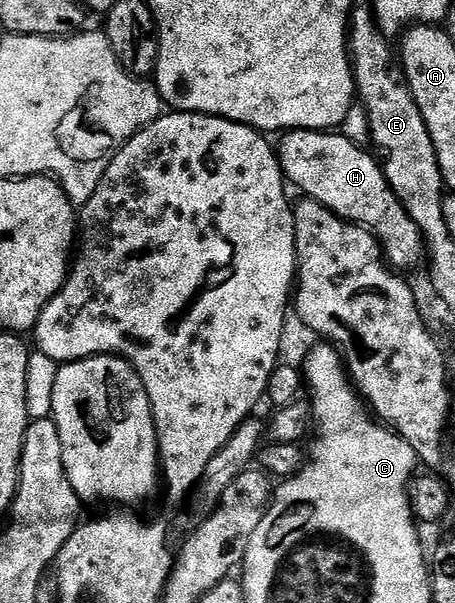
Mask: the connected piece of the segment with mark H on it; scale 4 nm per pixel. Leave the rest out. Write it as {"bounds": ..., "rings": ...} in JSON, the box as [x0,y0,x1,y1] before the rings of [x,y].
{"bounds":[276,129,423,271],"rings":[[[291,129],[281,139],[281,145],[276,146],[276,151],[281,171],[292,188],[294,185],[295,188],[302,189],[305,192],[302,194],[308,200],[318,201],[336,217],[353,225],[362,225],[374,233],[381,242],[385,260],[394,270],[409,271],[420,266],[417,265],[420,261],[422,264],[423,242],[419,227],[415,227],[411,215],[407,215],[395,191],[391,191],[380,160],[368,148],[361,149],[365,147],[341,131]]]}

